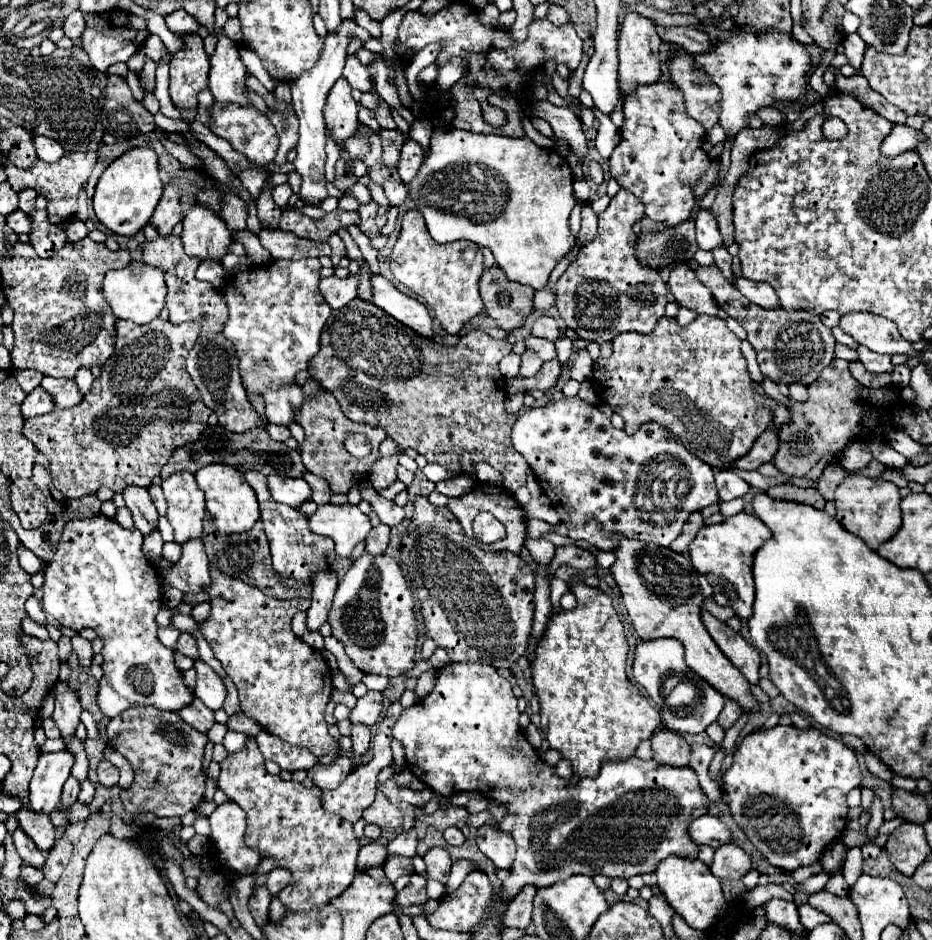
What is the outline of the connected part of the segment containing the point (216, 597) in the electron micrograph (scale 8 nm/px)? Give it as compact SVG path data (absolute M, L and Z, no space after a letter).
M210 562L210 586L206 588L206 594L210 596L208 602L212 606L210 616L200 622L200 632L204 634L206 642L210 644L214 656L222 664L226 676L234 682L238 688L238 698L240 698L240 708L242 712L256 720L268 734L280 736L280 740L288 744L296 744L302 748L308 748L316 756L338 756L340 754L340 744L328 734L328 726L324 722L324 708L330 702L332 696L332 672L330 666L326 664L324 656L304 644L300 638L294 636L290 622L296 612L302 612L310 606L308 598L292 598L292 600L278 600L272 596L266 596L260 592L256 586L246 584L238 578L230 578L216 564Z

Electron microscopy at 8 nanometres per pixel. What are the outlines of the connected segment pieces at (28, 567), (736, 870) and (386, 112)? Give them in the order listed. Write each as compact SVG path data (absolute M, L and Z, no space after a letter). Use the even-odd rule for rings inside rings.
M24 546L18 548L18 560L20 560L20 566L22 566L28 574L36 574L36 572L40 572L40 568L42 568L42 562L34 556L34 552L28 552L28 548L24 548Z
M724 844L714 852L714 864L712 864L710 872L716 878L740 880L750 870L752 870L752 862L750 862L748 854L740 846Z
M382 102L378 108L376 108L376 120L382 128L388 128L388 130L394 130L396 128L396 122L392 120L392 114L390 114L390 108L386 102Z

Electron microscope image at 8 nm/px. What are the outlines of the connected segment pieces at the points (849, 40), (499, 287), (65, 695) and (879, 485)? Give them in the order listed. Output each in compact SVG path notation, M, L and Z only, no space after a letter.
M848 34L844 38L844 54L848 58L848 64L860 72L860 64L862 64L862 56L864 56L864 50L866 50L866 42L858 36L858 34Z
M498 266L484 270L480 278L480 296L484 300L484 312L506 332L524 326L524 320L534 310L534 290L510 282Z
M60 680L54 684L52 692L56 696L56 706L54 706L52 718L54 718L56 726L62 732L62 738L64 740L72 738L74 730L76 730L76 726L80 722L80 712L82 712L78 696L66 682L60 682Z
M846 476L842 484L836 488L836 520L854 536L862 538L870 550L878 550L880 544L890 540L902 524L900 512L900 494L898 486L886 482L882 478L866 478L866 476Z

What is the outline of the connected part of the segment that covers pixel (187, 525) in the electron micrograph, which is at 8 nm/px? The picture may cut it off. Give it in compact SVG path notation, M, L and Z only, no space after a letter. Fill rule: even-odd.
M178 472L162 482L164 496L168 500L168 514L174 528L174 542L184 544L190 538L202 536L202 518L206 512L204 492L198 488L194 474Z

